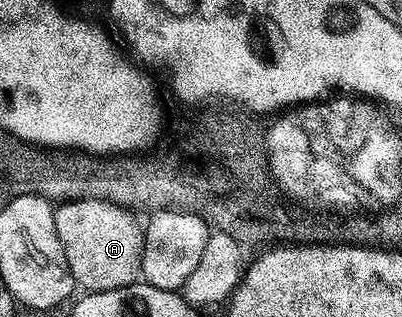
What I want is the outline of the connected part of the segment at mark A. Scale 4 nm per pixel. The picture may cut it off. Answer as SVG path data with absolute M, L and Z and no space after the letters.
M83 198L60 202L55 212L54 228L58 228L68 270L81 291L113 290L141 281L144 226L133 211L107 200Z

